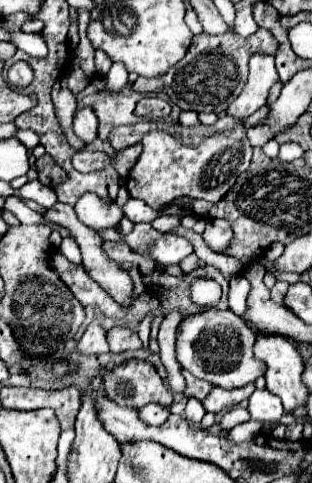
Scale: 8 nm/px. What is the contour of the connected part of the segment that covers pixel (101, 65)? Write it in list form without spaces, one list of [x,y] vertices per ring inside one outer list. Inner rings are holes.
[[[96,50],[94,62],[96,62],[96,74],[98,74],[98,76],[104,76],[104,74],[110,70],[110,66],[112,66],[112,60],[110,60],[110,58],[106,56],[106,52],[102,52],[102,50]]]

